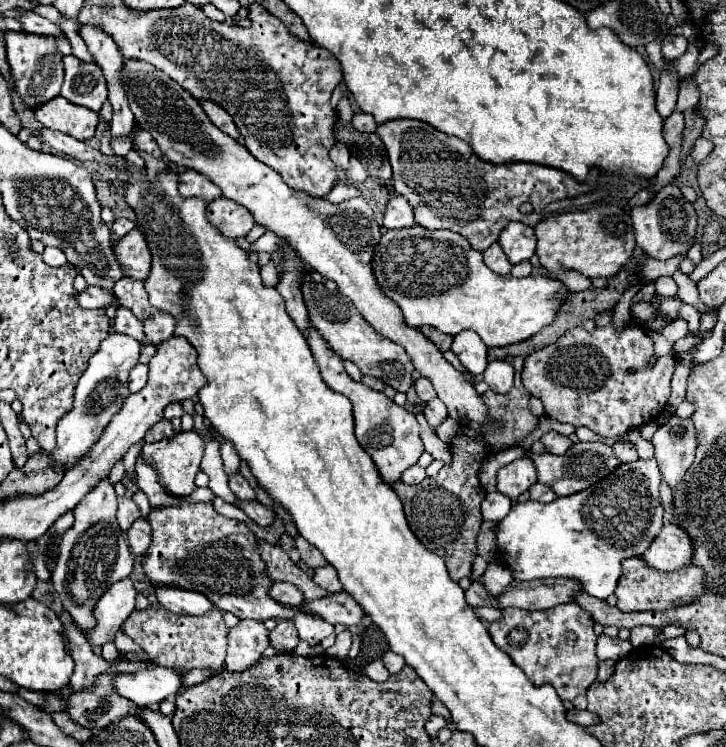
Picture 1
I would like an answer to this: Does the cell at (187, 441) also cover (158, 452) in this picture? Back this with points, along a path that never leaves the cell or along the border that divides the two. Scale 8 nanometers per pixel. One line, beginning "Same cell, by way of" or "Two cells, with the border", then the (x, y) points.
Same cell, by way of (187, 448)

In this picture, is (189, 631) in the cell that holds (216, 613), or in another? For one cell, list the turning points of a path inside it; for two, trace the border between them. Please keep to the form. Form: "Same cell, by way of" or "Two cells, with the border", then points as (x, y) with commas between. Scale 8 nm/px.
Same cell, by way of (197, 621)

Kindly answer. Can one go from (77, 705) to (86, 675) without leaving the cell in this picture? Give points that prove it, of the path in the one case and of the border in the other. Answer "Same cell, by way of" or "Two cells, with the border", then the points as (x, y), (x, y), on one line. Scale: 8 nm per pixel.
Two cells, with the border (74, 693), (80, 693), (84, 690), (93, 691), (97, 686), (99, 677), (114, 670)

